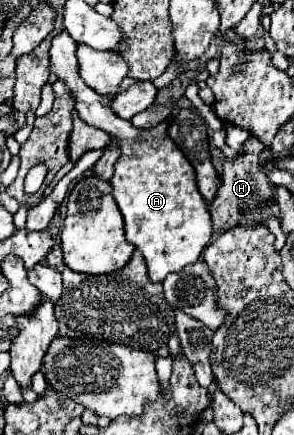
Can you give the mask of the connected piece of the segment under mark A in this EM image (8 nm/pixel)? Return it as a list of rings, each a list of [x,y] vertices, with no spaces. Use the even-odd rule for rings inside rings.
[[[66,31],[58,33],[52,39],[52,45],[50,45],[50,73],[56,75],[58,81],[62,81],[66,87],[70,87],[70,93],[74,95],[74,101],[76,101],[78,117],[84,123],[96,125],[96,127],[104,129],[106,133],[118,137],[118,141],[120,141],[122,155],[118,157],[116,171],[114,171],[114,175],[110,179],[110,183],[114,187],[112,195],[114,195],[114,199],[116,199],[116,203],[120,207],[120,213],[124,217],[126,239],[132,245],[136,245],[136,249],[140,249],[140,253],[146,259],[150,281],[154,281],[154,283],[164,281],[168,273],[178,273],[188,263],[198,261],[204,247],[210,243],[212,221],[210,221],[208,205],[206,205],[206,201],[202,199],[202,195],[198,191],[194,167],[188,163],[184,153],[176,147],[176,143],[166,133],[168,121],[158,123],[156,127],[150,127],[150,129],[138,129],[130,121],[124,121],[118,115],[114,115],[114,111],[110,109],[110,99],[106,99],[104,95],[98,95],[90,87],[86,87],[86,83],[82,83],[82,79],[78,75],[78,63],[76,63],[76,43],[74,43],[74,39],[70,39],[70,35]]]

